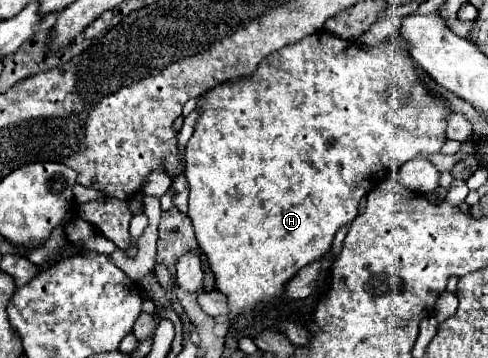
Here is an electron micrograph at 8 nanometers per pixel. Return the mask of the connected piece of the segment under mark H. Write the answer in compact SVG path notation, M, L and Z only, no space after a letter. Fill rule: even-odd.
M318 31L314 35L308 35L306 39L286 45L280 51L268 55L262 59L258 65L256 73L252 79L242 81L242 83L232 83L232 85L218 85L210 89L202 97L202 113L198 117L198 123L194 127L194 133L190 141L186 143L186 181L190 187L190 197L188 197L188 217L192 219L196 241L202 249L202 253L208 257L210 269L214 273L216 281L216 291L228 297L230 311L250 311L256 305L270 303L278 297L284 297L286 283L306 265L316 259L320 259L332 245L332 239L336 231L344 225L350 223L358 215L358 201L376 187L378 181L386 179L386 173L392 173L394 169L398 171L406 161L414 159L416 155L428 157L440 151L440 147L446 143L444 127L446 127L446 101L440 97L432 97L430 91L422 85L418 71L414 69L414 61L408 55L408 45L404 39L396 37L396 47L390 43L382 43L380 47L374 47L370 51L364 51L356 41L344 41L336 35L330 35L326 31ZM394 83L402 93L408 95L408 101L402 109L392 109L386 103L386 89L388 85Z

